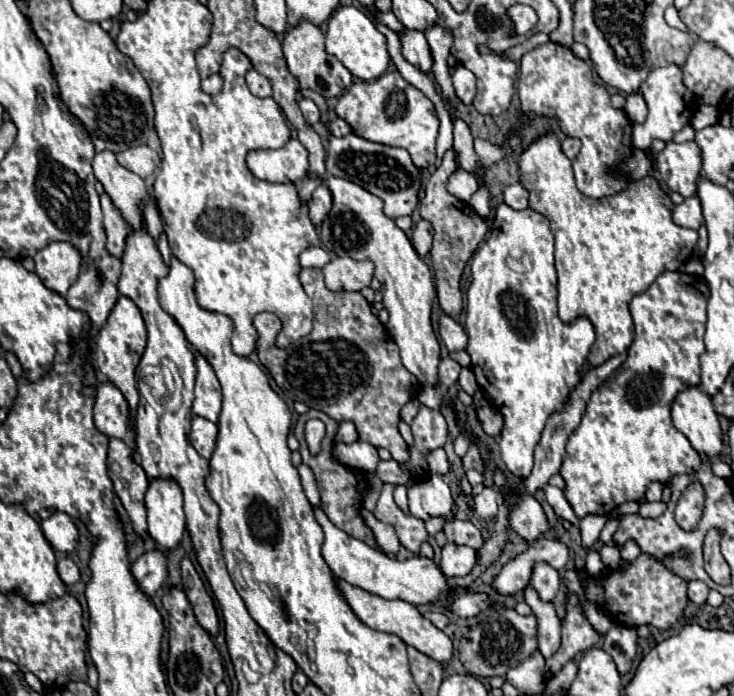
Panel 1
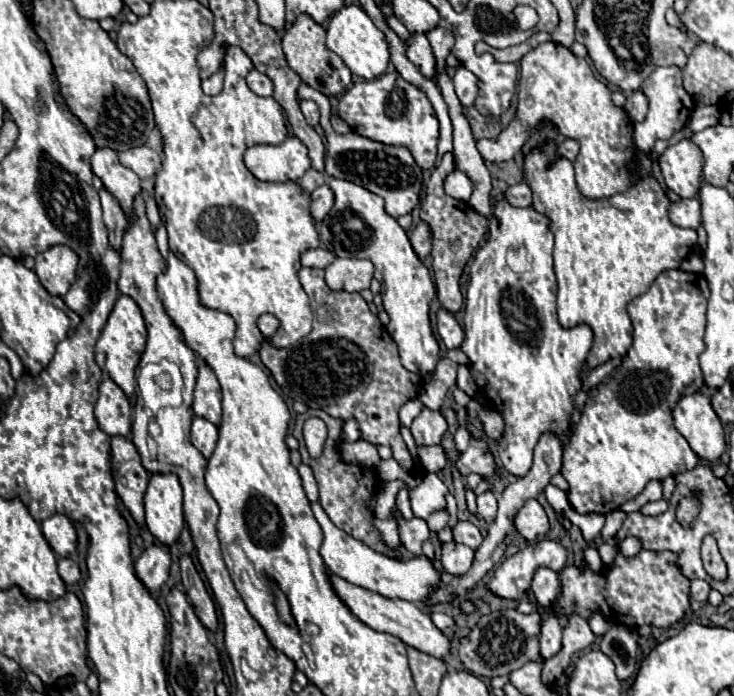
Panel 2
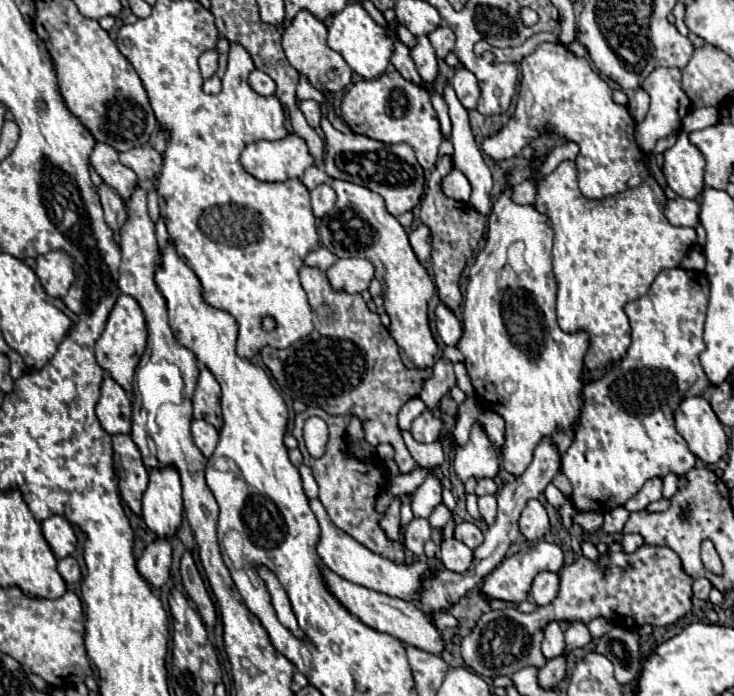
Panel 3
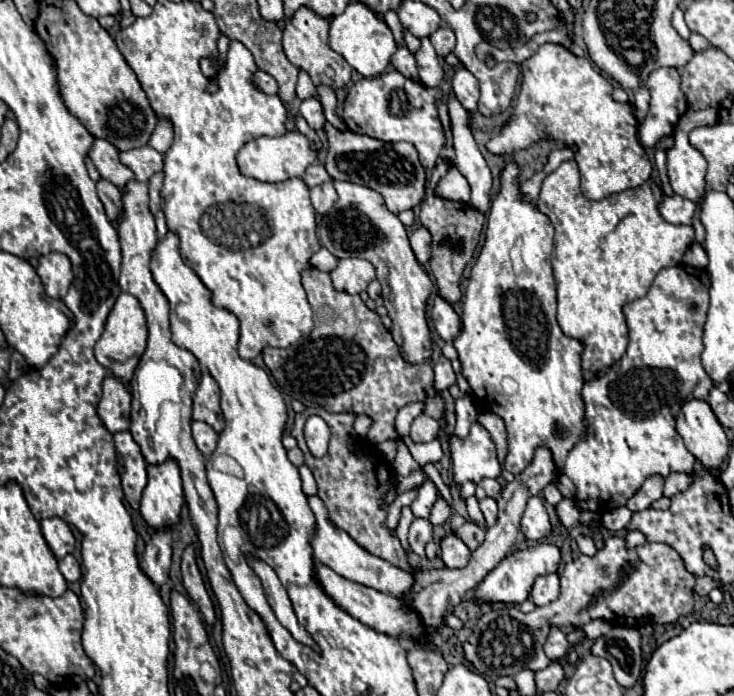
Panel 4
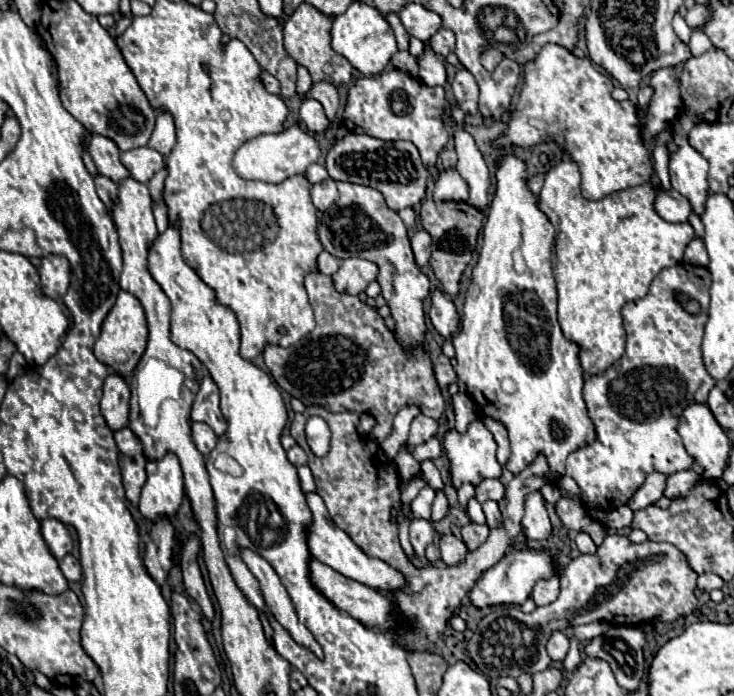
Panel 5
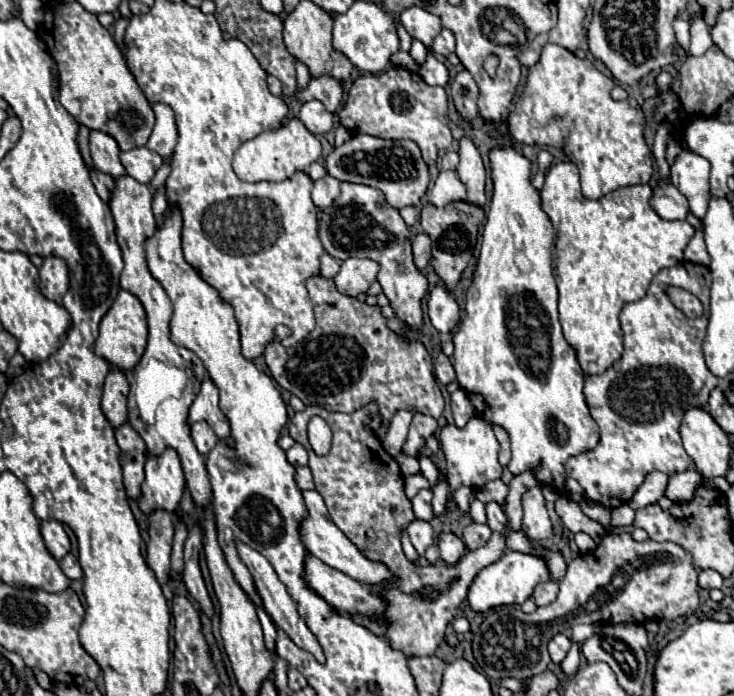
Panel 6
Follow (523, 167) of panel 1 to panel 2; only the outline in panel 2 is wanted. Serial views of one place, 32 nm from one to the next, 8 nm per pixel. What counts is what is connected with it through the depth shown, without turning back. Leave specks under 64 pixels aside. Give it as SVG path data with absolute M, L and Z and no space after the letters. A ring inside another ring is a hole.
M544 142L524 156L524 182L532 190L532 208L550 218L550 230L554 232L553 260L558 278L560 324L564 328L572 328L580 322L590 324L594 332L594 344L586 358L590 368L596 368L610 358L624 356L632 344L632 320L626 310L628 302L644 294L660 272L680 268L680 264L696 248L696 230L680 228L670 222L670 200L654 176L638 180L634 186L614 194L612 198L592 200L582 196L576 188L572 162L558 154L558 146L554 142Z

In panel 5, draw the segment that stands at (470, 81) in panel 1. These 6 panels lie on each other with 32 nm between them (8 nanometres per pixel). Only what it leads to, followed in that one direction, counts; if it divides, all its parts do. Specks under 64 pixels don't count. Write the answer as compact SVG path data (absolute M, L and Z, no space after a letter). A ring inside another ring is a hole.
M466 68L456 72L456 76L452 80L452 92L454 92L454 98L456 98L458 106L466 114L478 112L478 84Z

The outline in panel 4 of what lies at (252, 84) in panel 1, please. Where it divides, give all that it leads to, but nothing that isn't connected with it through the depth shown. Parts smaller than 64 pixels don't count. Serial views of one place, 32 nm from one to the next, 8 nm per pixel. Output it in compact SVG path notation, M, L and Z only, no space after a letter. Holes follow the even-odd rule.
M262 70L254 72L252 82L254 82L254 86L256 86L260 92L264 92L264 94L276 94L276 90L278 90L276 80L274 80L272 76L268 76L266 72L262 72Z

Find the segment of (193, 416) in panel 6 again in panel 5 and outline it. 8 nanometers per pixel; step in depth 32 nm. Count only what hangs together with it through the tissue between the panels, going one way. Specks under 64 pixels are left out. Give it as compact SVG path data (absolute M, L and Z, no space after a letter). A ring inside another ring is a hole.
M206 374L202 384L200 384L200 390L194 398L194 404L192 404L192 420L202 420L206 422L218 436L222 436L226 432L226 420L220 412L220 406L218 406L218 400L220 400L220 392L218 392L218 386L216 382Z

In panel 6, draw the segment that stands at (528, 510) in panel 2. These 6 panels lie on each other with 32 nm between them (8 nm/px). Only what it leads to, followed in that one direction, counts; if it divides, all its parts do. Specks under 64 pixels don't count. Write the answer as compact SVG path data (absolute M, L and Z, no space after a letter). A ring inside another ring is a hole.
M532 488L524 494L522 506L524 506L524 520L522 530L530 540L544 540L552 536L552 524L544 506L544 496L540 488Z

